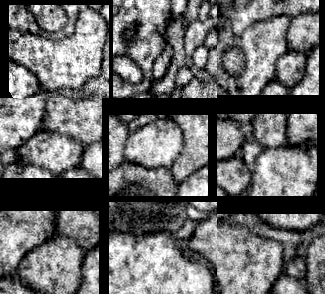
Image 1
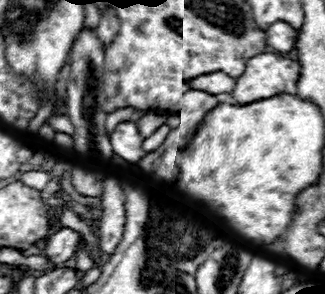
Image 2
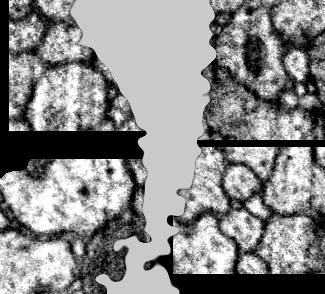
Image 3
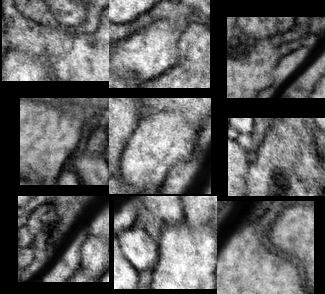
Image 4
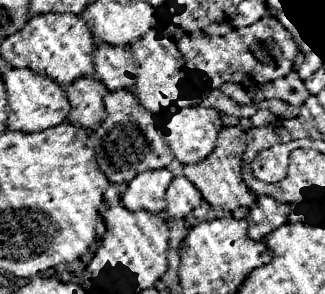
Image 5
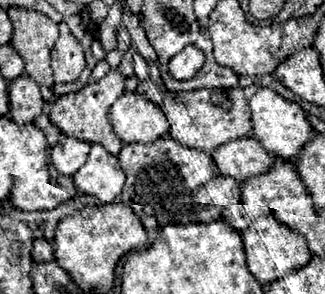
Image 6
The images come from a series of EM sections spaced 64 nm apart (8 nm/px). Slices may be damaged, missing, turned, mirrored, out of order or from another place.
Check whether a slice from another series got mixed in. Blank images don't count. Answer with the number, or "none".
2

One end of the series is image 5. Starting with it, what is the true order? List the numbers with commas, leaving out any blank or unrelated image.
5, 6, 1, 4, 3

